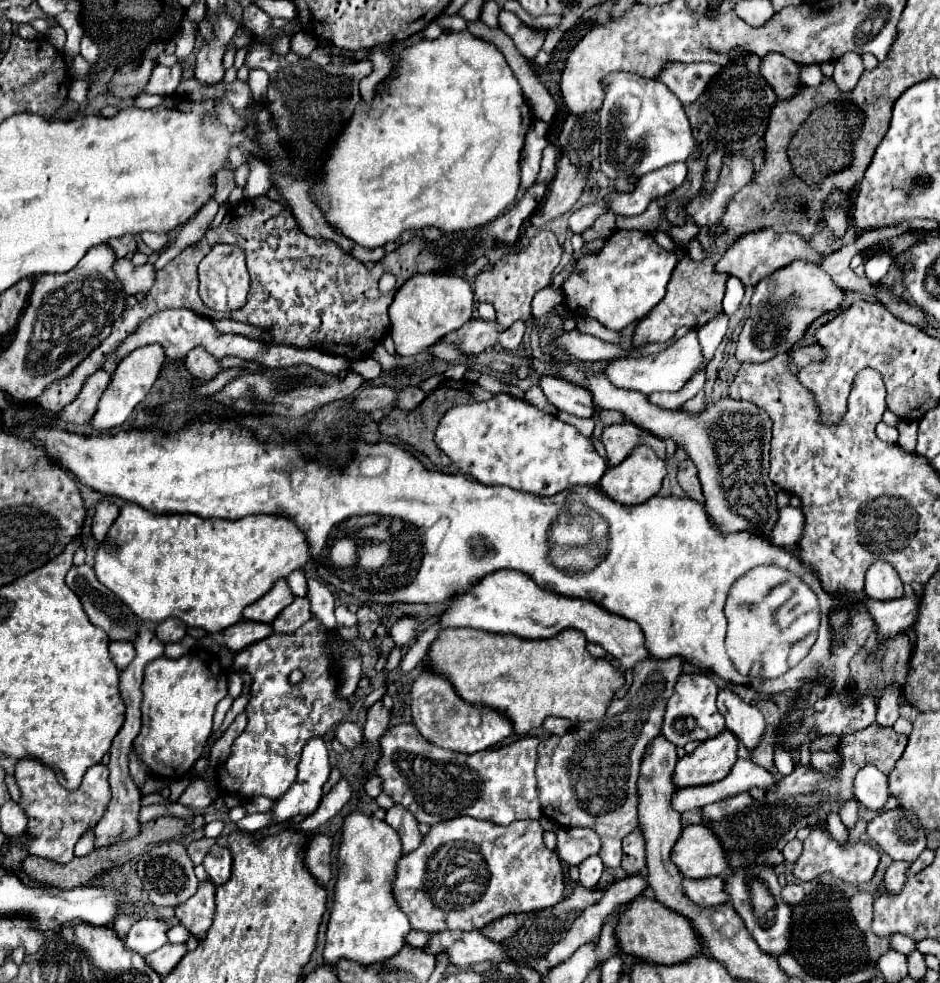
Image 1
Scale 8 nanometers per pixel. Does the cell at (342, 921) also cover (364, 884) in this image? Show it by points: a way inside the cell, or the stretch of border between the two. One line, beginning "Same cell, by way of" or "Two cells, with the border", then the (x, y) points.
Same cell, by way of (348, 900)

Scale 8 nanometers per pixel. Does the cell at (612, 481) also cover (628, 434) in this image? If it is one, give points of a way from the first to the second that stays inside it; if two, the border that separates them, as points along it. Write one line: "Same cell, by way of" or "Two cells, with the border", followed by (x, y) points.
Two cells, with the border (610, 467), (617, 466), (617, 464), (623, 462), (638, 445), (652, 448), (653, 452), (661, 460), (666, 461)

